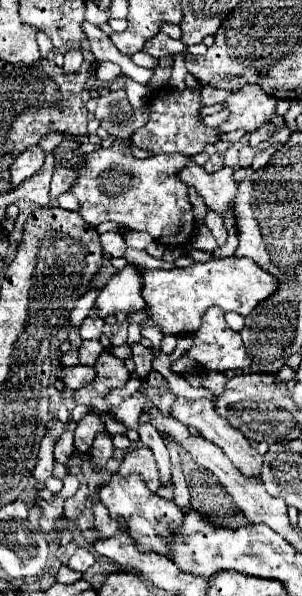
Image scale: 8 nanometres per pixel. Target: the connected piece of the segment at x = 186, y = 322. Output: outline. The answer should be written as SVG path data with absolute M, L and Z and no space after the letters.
M225 257L225 259L211 259L207 263L193 263L191 267L185 269L143 269L141 271L143 277L143 289L141 295L147 303L147 319L143 319L139 323L139 327L159 327L163 331L163 335L175 335L175 337L187 337L193 335L199 327L201 327L201 317L203 313L213 307L213 305L221 305L223 311L237 311L239 315L249 315L253 311L253 307L257 303L261 303L263 299L267 299L271 295L271 291L277 289L277 279L263 271L253 259L247 257Z

